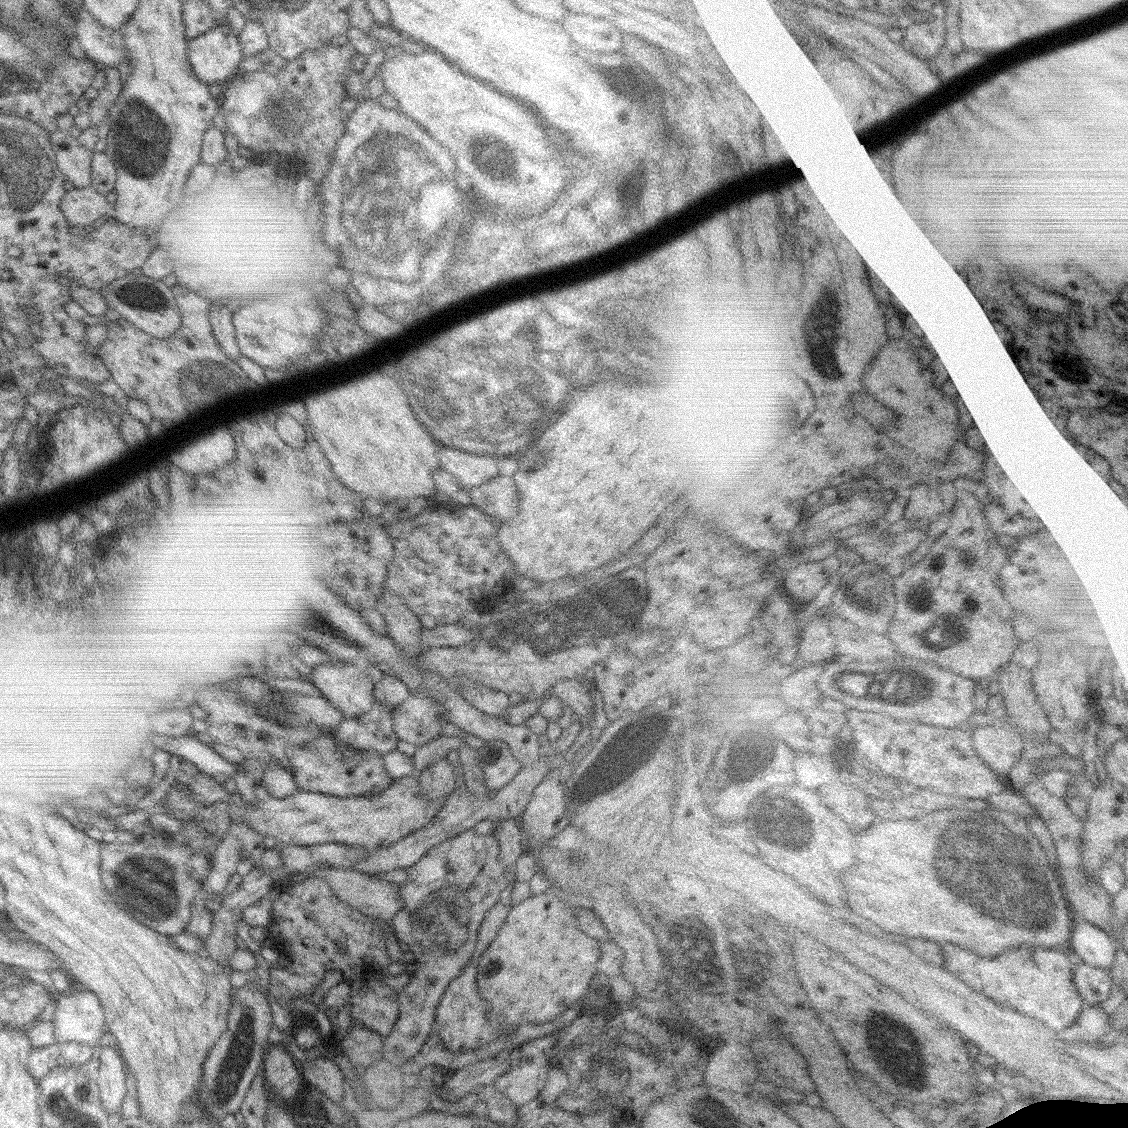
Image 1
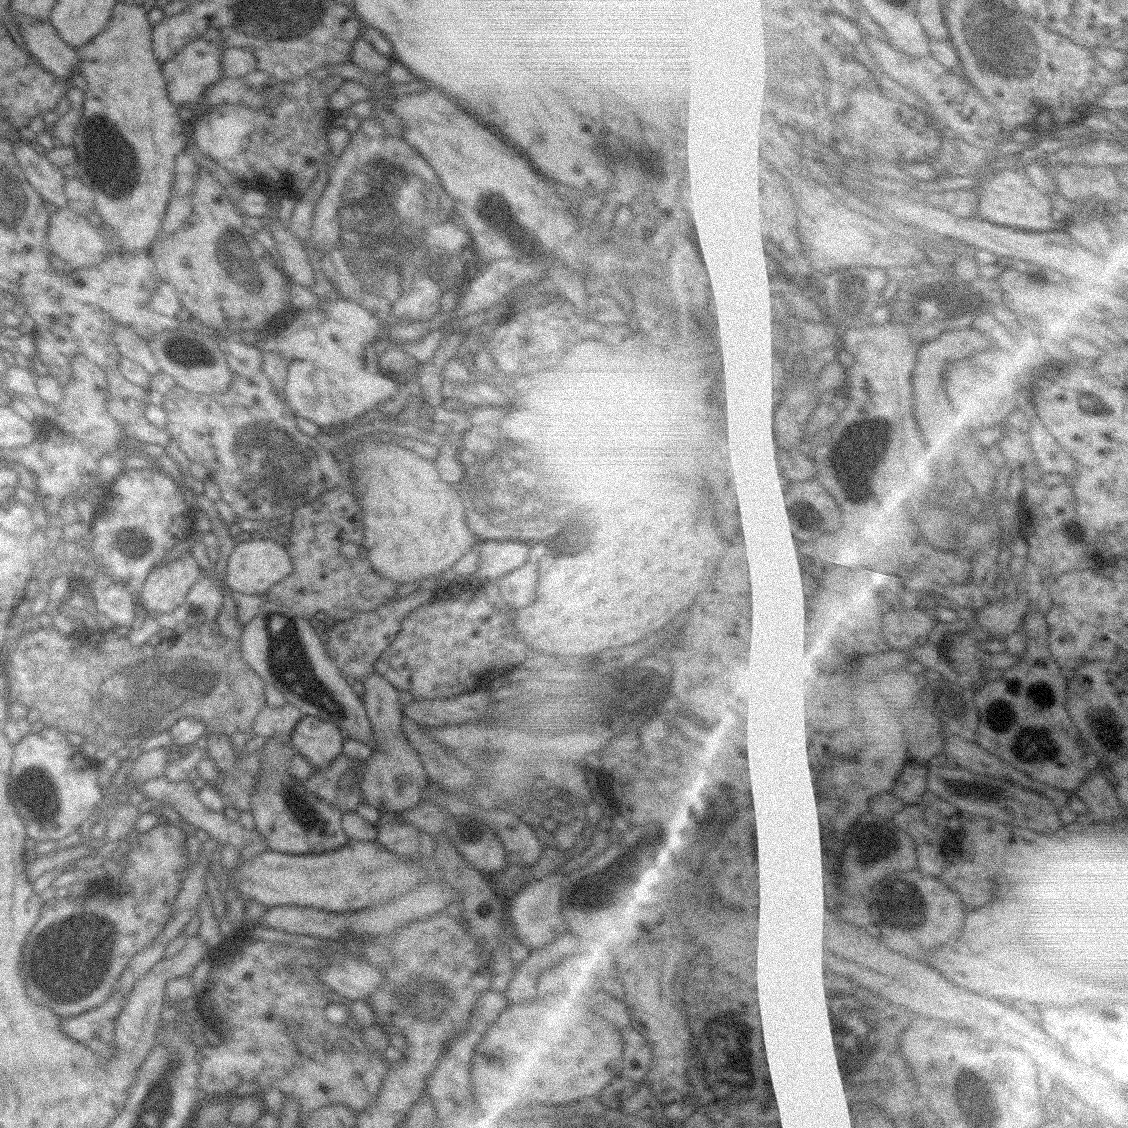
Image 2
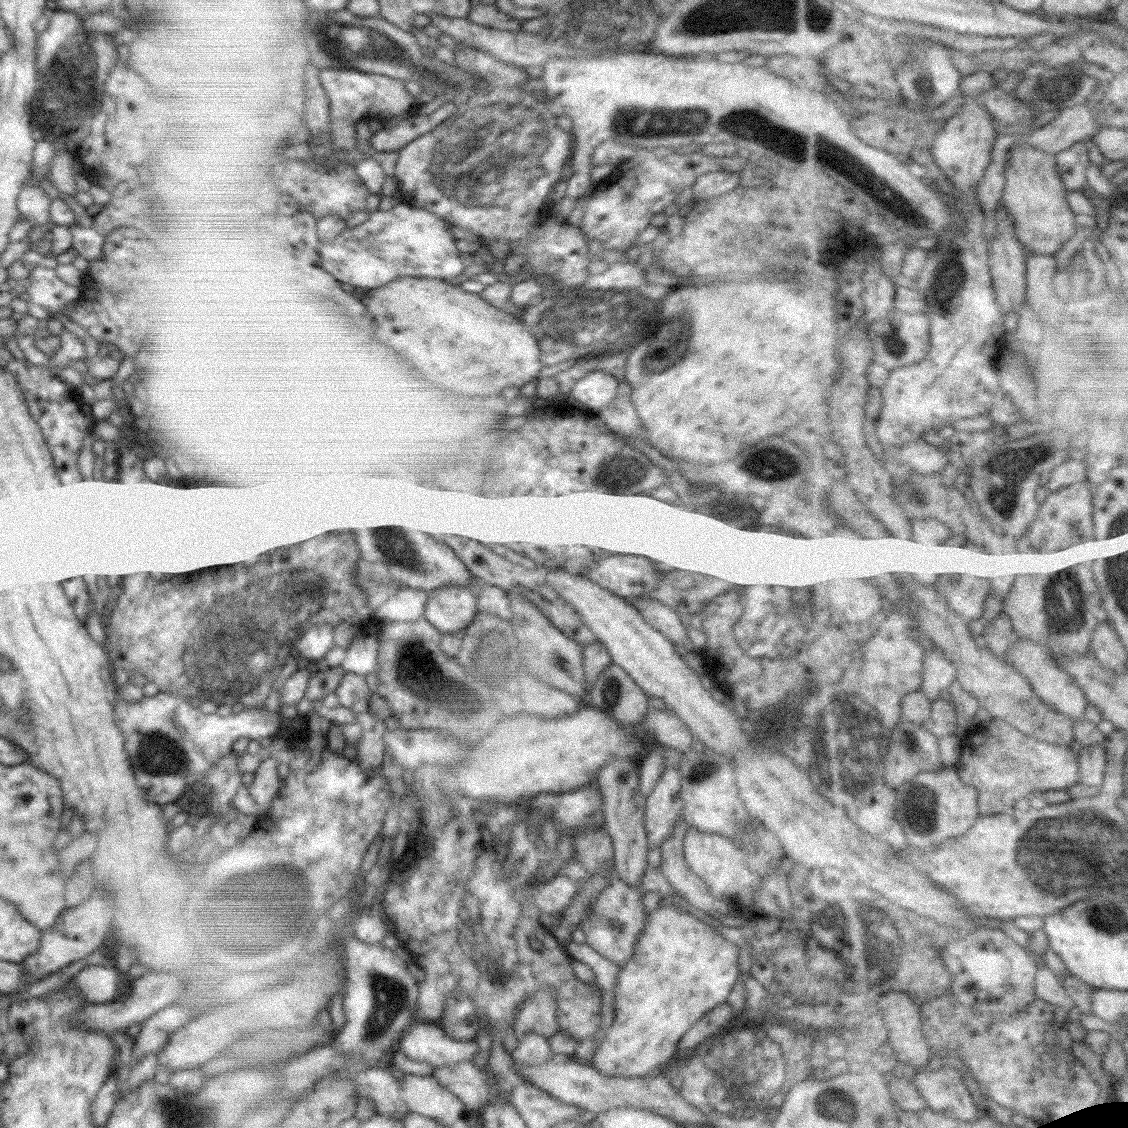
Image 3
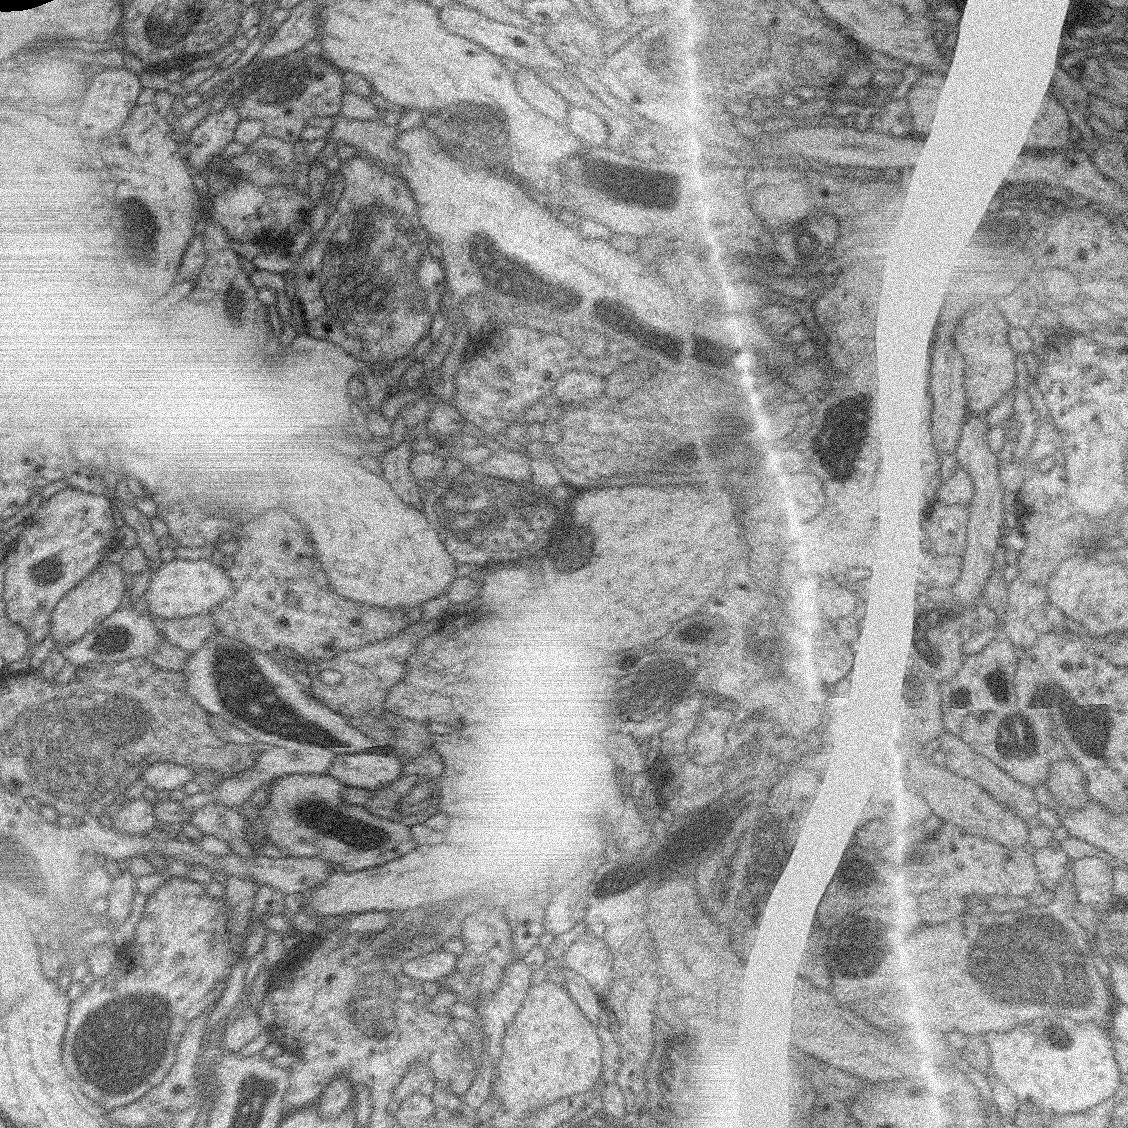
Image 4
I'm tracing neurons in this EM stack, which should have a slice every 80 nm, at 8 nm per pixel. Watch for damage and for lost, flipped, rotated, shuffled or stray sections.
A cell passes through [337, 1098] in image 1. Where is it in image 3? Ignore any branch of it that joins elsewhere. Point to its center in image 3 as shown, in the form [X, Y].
[426, 1042]

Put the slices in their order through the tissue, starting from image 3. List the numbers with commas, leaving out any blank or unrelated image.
3, 4, 2, 1

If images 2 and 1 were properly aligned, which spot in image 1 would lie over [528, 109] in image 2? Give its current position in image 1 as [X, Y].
[535, 57]

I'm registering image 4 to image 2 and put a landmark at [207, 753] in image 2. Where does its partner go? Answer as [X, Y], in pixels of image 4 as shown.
[198, 801]

